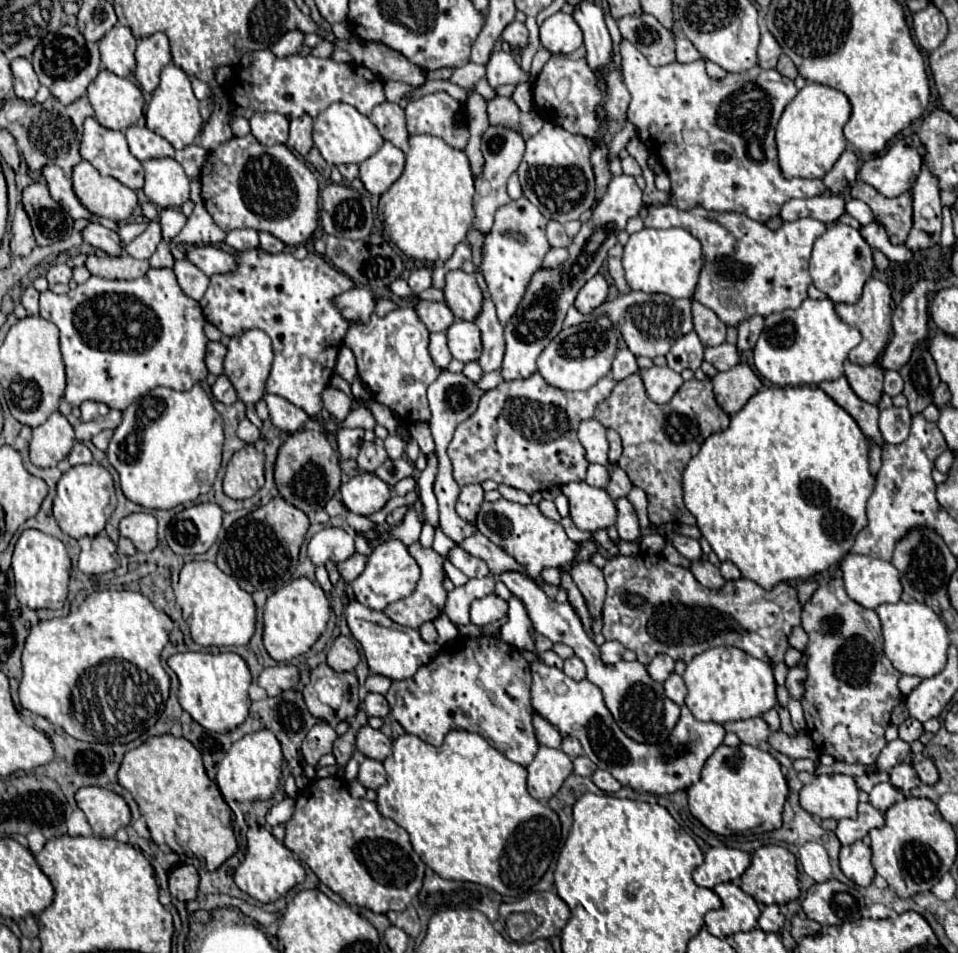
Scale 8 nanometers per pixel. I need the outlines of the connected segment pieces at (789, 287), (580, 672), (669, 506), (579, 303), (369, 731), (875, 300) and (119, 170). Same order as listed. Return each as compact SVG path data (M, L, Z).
M643 206L639 212L641 220L645 222L645 228L683 228L691 236L695 236L701 242L703 248L703 268L699 274L695 298L713 310L721 322L727 326L739 326L741 322L763 316L767 318L773 312L781 312L787 308L797 308L807 298L807 288L811 284L809 276L809 258L815 240L827 230L823 222L817 222L815 218L801 218L797 222L783 222L777 230L769 230L761 222L753 222L751 218L735 212L713 212L705 210L703 206L695 206L693 210L677 210L675 206Z
M577 656L567 658L567 660L565 660L565 666L563 666L563 672L565 672L567 676L571 676L573 680L583 680L583 678L585 678L585 664L583 664Z
M635 372L617 382L611 396L597 406L595 418L605 428L619 432L623 440L623 454L617 464L627 472L633 486L645 490L649 498L649 520L655 524L677 522L695 526L693 514L683 504L683 470L699 452L707 436L729 426L729 416L715 402L711 380L687 380L671 402L659 406L647 396L641 376Z
M597 274L579 290L579 294L575 298L575 308L581 314L591 314L597 306L601 306L605 302L607 292L609 292L609 286L607 286L605 278L601 274Z
M363 726L357 734L357 750L373 760L383 762L391 754L391 740L371 726Z
M869 278L863 286L863 296L859 302L855 304L835 304L835 312L839 314L839 318L851 326L855 326L861 332L861 344L855 346L849 352L849 360L855 364L873 364L879 354L885 350L887 342L889 342L889 332L891 332L891 290L885 282L877 280L877 278Z
M95 118L85 120L81 156L103 176L113 176L131 190L139 190L145 184L143 166L129 152L125 134L103 128Z

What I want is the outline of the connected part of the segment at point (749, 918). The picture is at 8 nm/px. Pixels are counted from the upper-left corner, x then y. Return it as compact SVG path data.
M731 882L715 886L715 892L721 898L723 906L705 914L705 926L713 936L733 936L735 932L749 932L757 926L761 912L757 902L749 894L745 894Z

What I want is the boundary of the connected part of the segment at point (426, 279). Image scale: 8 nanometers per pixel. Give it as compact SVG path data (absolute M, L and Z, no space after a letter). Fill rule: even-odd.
M419 268L419 270L411 272L407 282L409 282L409 288L411 288L413 296L419 296L425 288L431 286L431 270L429 268Z

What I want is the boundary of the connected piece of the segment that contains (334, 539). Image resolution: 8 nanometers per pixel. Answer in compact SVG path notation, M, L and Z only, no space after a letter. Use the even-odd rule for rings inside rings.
M323 528L309 540L309 558L315 566L327 560L341 562L355 554L353 538L341 528Z

